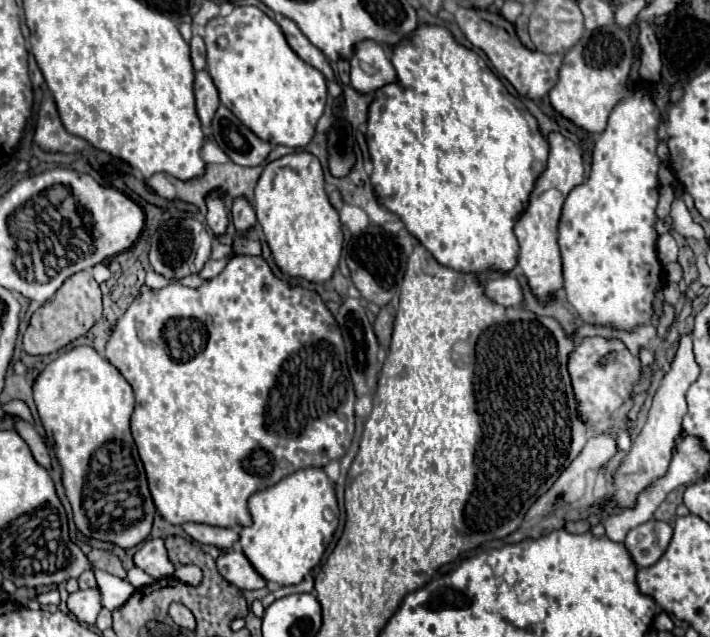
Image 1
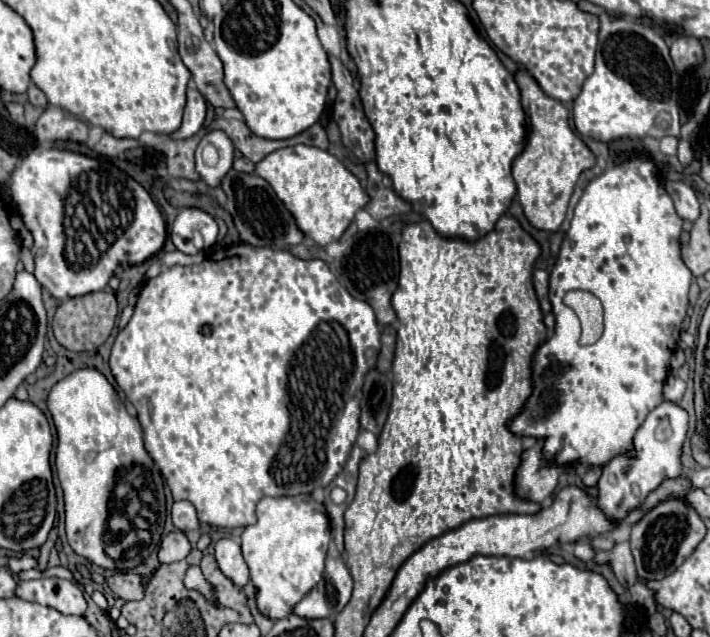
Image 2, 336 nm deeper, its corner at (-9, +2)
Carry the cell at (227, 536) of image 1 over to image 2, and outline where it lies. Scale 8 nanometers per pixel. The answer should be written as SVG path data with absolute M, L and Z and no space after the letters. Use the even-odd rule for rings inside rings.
M175 501L171 509L171 519L173 519L173 525L185 533L199 527L195 507L189 501Z

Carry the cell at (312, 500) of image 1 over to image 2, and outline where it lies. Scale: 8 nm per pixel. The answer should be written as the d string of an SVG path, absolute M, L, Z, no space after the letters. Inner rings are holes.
M311 495L263 497L257 505L257 523L241 533L241 551L257 589L259 613L277 621L293 613L295 605L321 581L329 545L329 517Z

